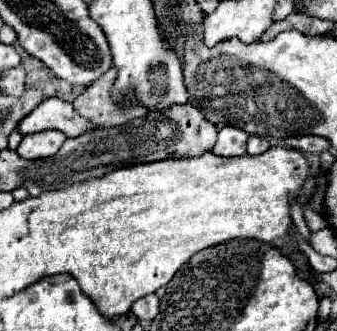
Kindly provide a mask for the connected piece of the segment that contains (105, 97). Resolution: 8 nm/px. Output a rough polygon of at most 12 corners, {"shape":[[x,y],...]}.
{"shape":[[108,70],[84,88],[72,106],[94,130],[146,116],[144,106],[114,106]]}

